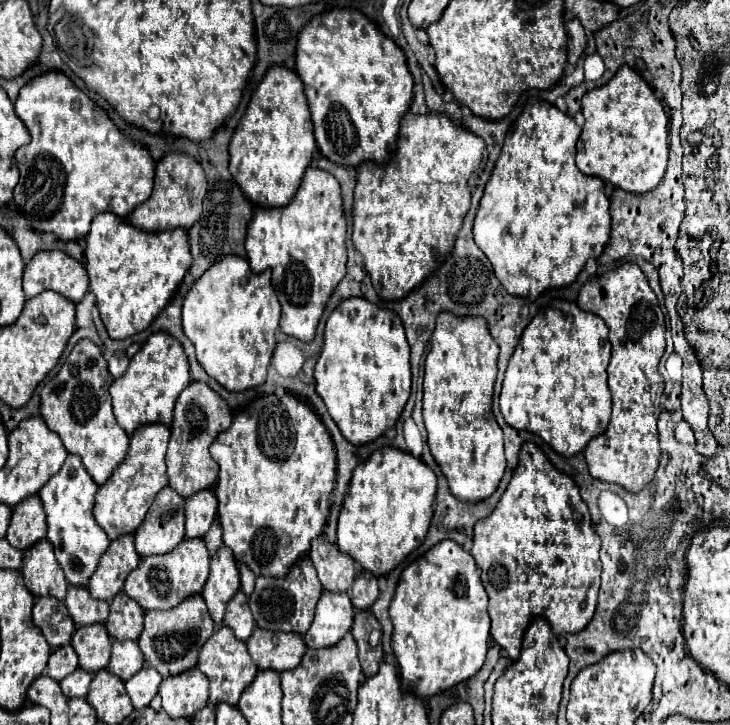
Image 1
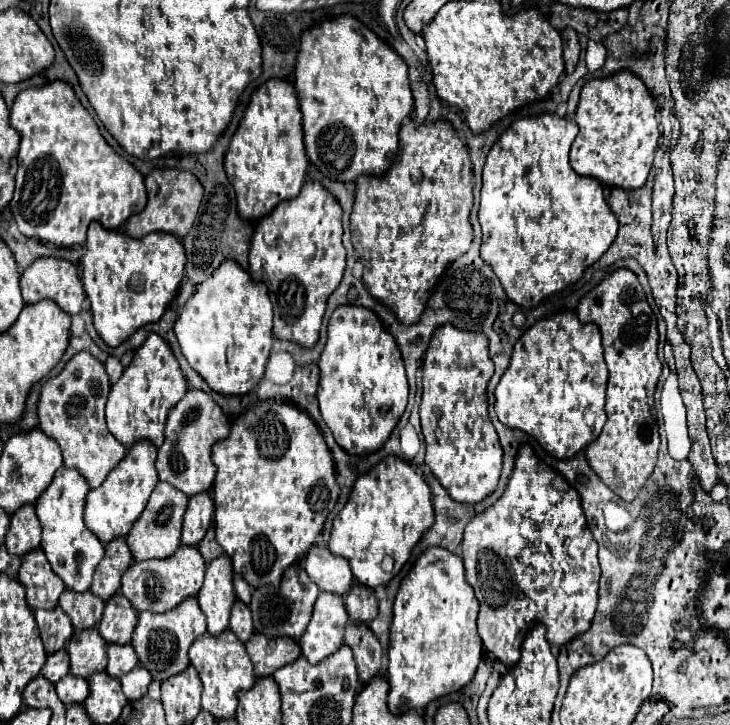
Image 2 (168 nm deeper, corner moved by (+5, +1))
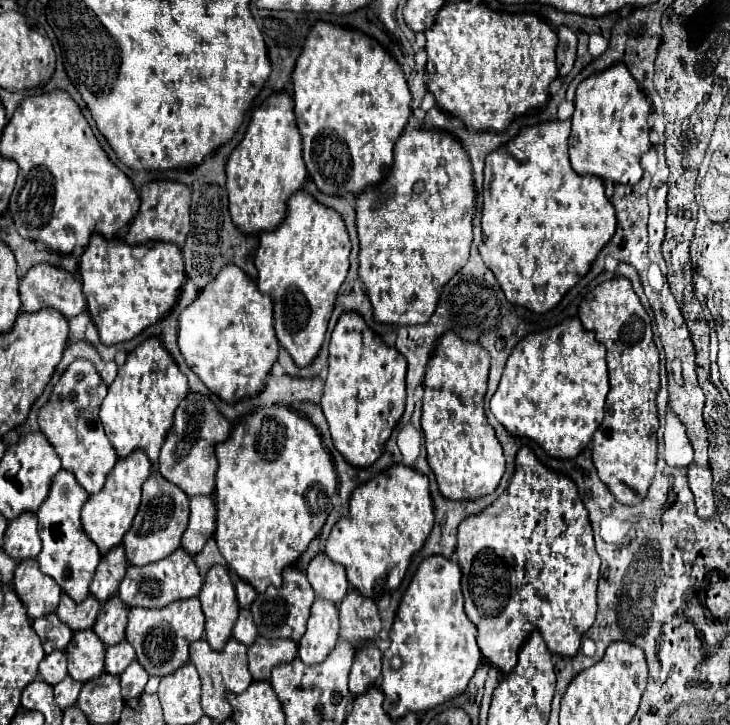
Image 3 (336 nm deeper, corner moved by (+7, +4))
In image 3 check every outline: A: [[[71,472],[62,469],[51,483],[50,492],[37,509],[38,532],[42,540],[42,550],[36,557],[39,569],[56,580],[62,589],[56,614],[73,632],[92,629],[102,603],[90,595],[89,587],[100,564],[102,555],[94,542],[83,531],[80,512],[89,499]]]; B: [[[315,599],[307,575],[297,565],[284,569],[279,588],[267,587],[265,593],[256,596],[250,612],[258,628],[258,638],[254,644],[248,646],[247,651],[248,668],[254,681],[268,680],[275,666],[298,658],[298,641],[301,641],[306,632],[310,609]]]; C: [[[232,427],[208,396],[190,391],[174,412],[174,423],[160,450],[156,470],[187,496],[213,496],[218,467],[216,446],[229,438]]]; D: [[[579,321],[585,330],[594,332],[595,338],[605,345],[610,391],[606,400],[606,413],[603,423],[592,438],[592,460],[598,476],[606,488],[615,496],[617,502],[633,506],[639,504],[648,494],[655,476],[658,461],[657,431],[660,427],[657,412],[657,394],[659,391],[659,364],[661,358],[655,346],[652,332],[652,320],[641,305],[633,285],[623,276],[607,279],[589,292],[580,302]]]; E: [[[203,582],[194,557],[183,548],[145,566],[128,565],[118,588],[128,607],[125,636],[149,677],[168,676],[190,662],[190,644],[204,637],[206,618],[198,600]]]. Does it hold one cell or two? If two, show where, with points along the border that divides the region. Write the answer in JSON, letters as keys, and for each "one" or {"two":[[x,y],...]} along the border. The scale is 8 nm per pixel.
{"A":{"two":[[62,593],[66,593],[77,601],[81,601],[87,595],[90,595]]},"B":{"two":[[258,636],[267,638],[288,637],[297,643]]},"C":"one","D":"one","E":{"two":[[197,597],[186,597],[171,601],[162,607],[133,606],[128,608]]}}

